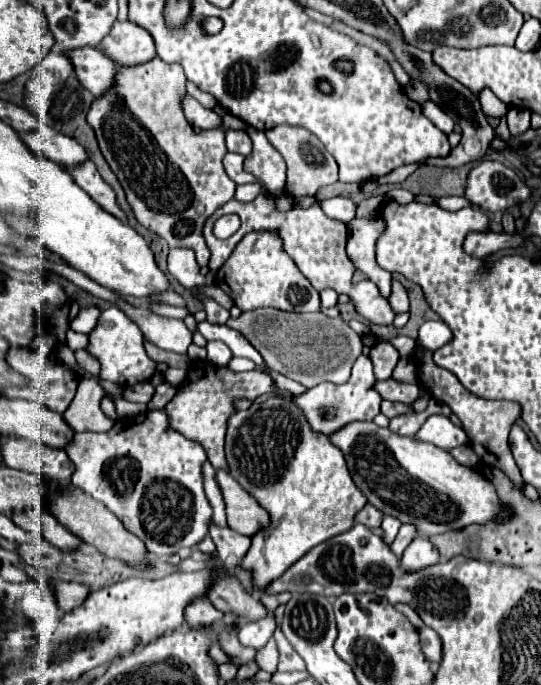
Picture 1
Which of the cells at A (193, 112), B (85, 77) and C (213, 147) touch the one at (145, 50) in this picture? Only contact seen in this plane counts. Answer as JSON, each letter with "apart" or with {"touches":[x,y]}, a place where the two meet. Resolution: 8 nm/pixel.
{"A":"apart","B":{"touches":[106,54]},"C":{"touches":[135,65]}}

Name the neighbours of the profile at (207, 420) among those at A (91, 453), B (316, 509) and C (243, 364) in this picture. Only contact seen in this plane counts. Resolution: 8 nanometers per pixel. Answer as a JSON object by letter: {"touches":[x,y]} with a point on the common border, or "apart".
{"A":{"touches":[185,436]},"B":{"touches":[225,459]},"C":{"touches":[241,371]}}

